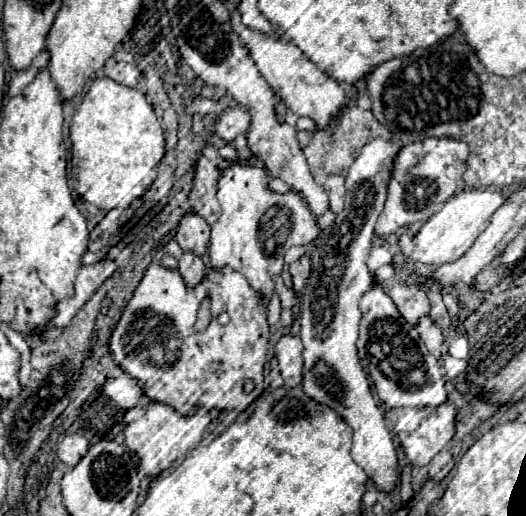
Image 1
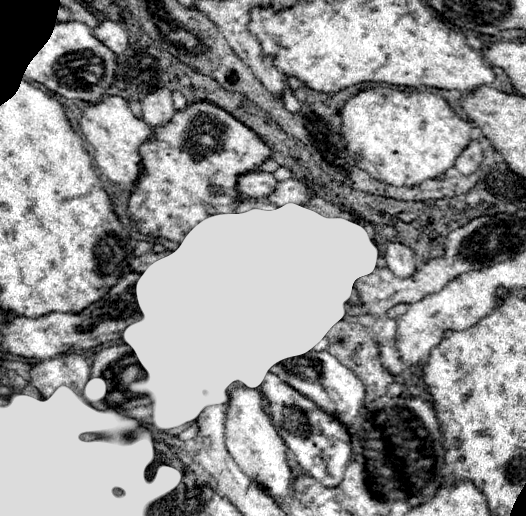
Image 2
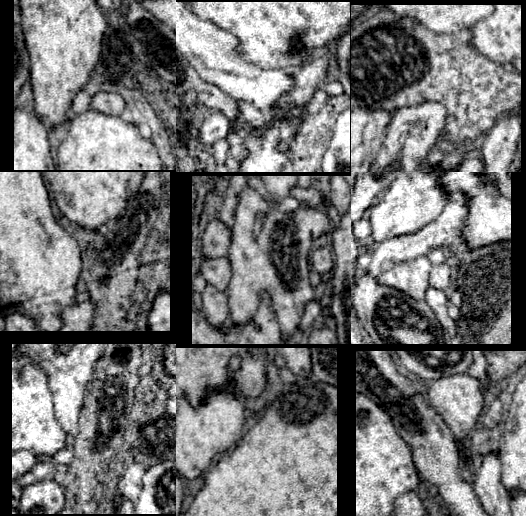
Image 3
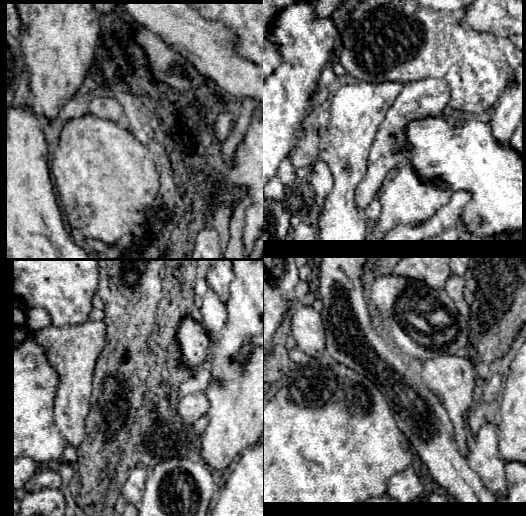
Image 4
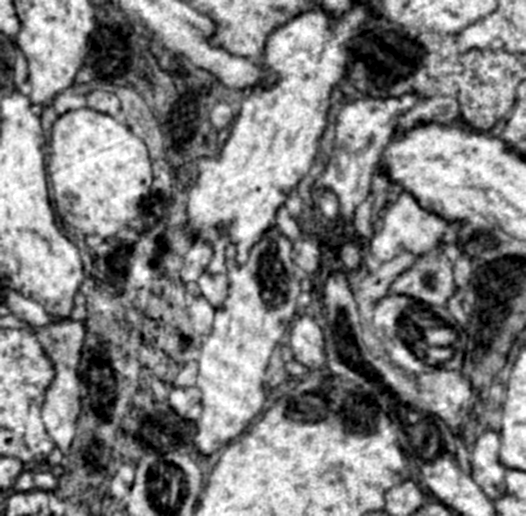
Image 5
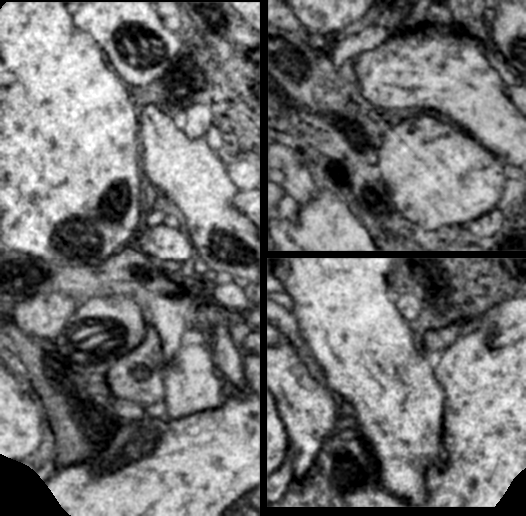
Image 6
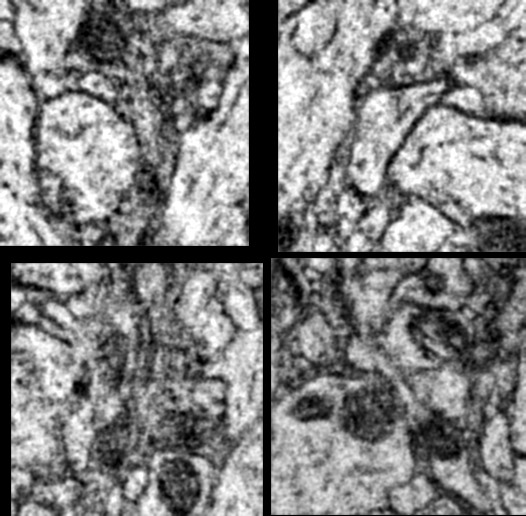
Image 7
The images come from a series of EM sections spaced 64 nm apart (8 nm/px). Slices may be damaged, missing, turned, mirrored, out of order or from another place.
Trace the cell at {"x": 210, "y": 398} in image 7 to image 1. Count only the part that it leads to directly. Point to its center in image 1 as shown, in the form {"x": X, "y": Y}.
{"x": 128, "y": 393}

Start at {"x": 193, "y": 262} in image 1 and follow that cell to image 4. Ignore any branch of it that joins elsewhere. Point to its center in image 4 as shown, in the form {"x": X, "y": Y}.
{"x": 214, "y": 312}

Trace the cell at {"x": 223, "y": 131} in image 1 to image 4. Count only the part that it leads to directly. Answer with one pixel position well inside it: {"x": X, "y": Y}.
{"x": 225, "y": 124}

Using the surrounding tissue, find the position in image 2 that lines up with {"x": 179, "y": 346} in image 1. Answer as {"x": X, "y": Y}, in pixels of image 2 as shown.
{"x": 191, "y": 159}

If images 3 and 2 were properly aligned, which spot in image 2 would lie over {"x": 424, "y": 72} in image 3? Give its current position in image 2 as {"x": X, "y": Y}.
{"x": 372, "y": 487}

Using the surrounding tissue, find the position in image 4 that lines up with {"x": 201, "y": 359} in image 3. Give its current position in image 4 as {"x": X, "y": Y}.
{"x": 229, "y": 359}

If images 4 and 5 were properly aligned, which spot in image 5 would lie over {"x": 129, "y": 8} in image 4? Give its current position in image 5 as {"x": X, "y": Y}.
{"x": 122, "y": 4}

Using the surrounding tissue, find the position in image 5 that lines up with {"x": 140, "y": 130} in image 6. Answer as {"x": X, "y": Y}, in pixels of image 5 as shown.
{"x": 234, "y": 432}

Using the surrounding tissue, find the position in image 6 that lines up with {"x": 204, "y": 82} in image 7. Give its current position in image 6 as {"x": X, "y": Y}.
{"x": 423, "y": 312}

